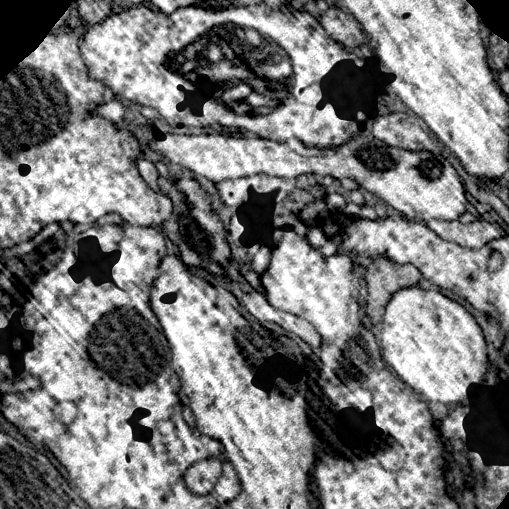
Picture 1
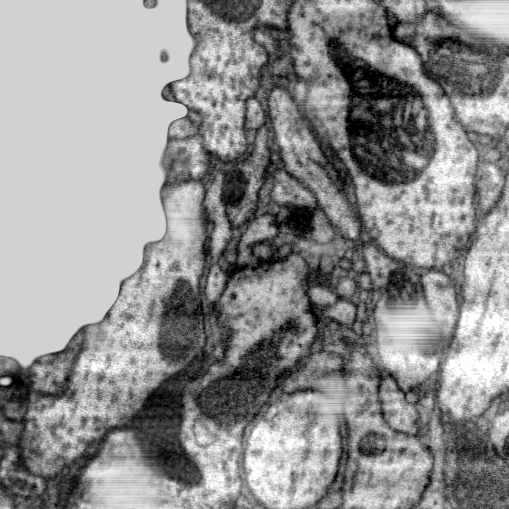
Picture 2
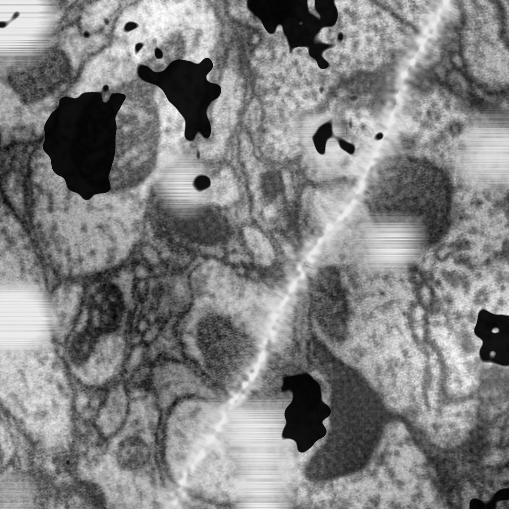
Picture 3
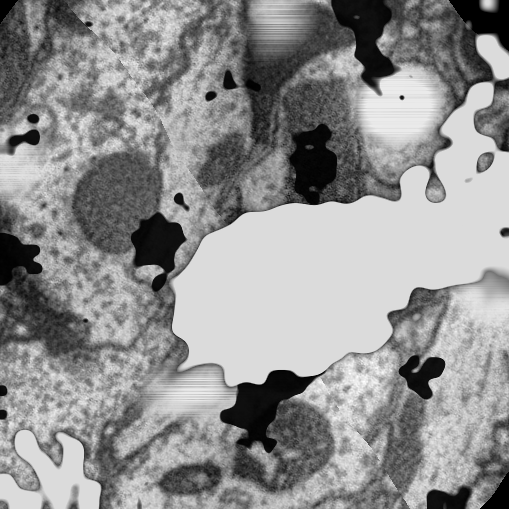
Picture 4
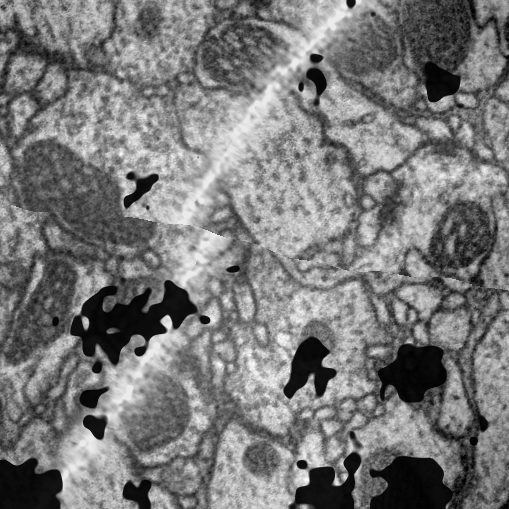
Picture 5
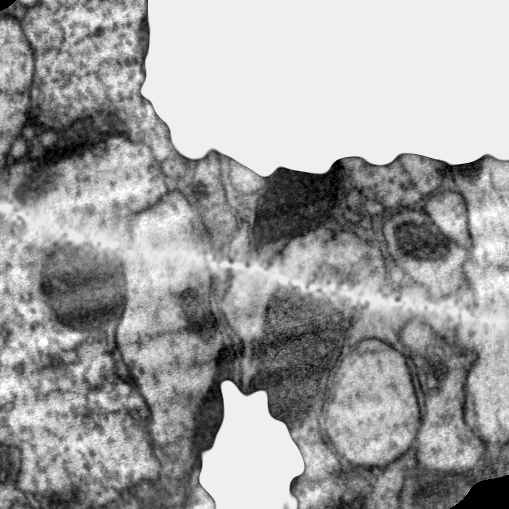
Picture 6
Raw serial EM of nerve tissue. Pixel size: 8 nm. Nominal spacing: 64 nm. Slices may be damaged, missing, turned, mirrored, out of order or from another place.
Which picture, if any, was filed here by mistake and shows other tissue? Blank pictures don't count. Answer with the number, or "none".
5

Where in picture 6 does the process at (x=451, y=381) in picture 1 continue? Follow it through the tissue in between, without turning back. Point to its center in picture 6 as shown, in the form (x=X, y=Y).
(x=371, y=413)

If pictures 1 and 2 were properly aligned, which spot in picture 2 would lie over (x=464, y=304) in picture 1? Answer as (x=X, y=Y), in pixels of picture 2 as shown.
(x=343, y=451)

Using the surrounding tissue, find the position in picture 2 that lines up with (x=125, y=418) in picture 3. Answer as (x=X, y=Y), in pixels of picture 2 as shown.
(x=379, y=410)

